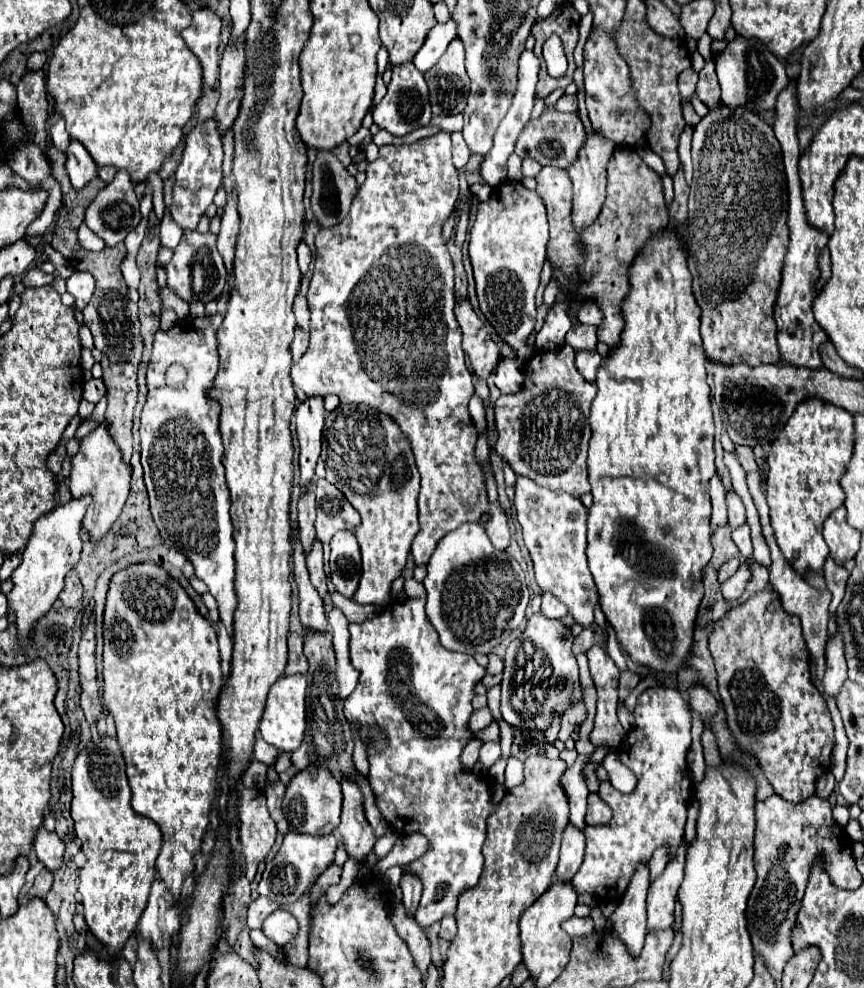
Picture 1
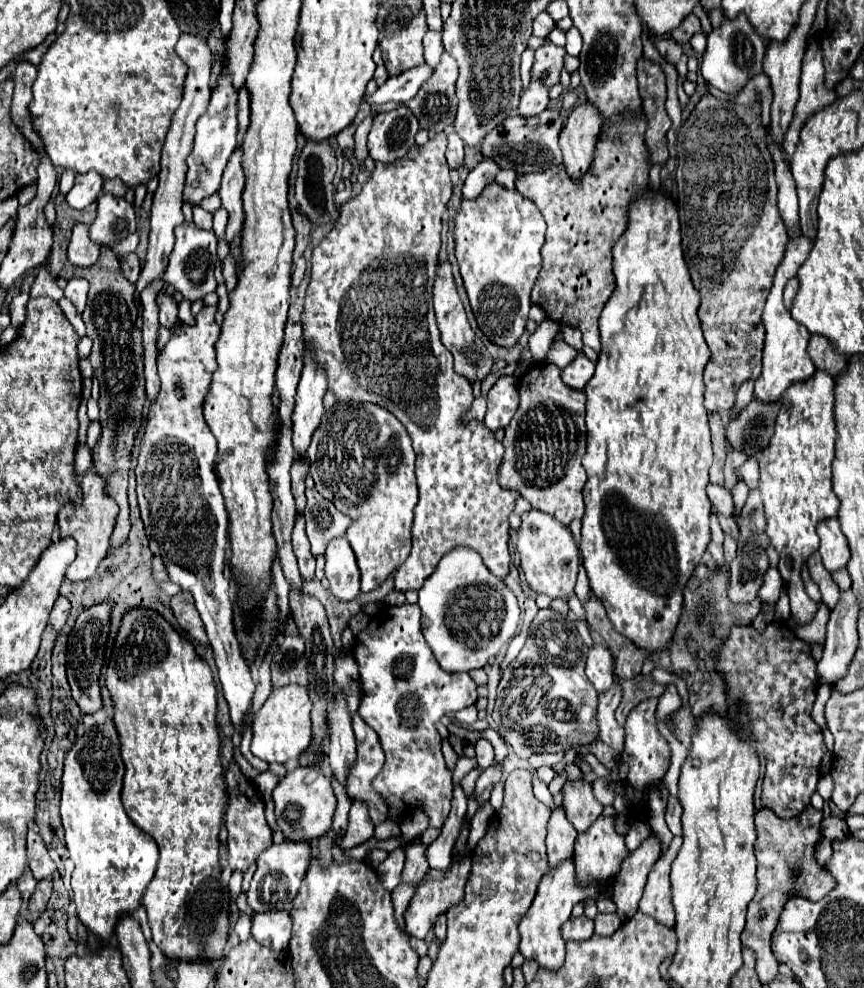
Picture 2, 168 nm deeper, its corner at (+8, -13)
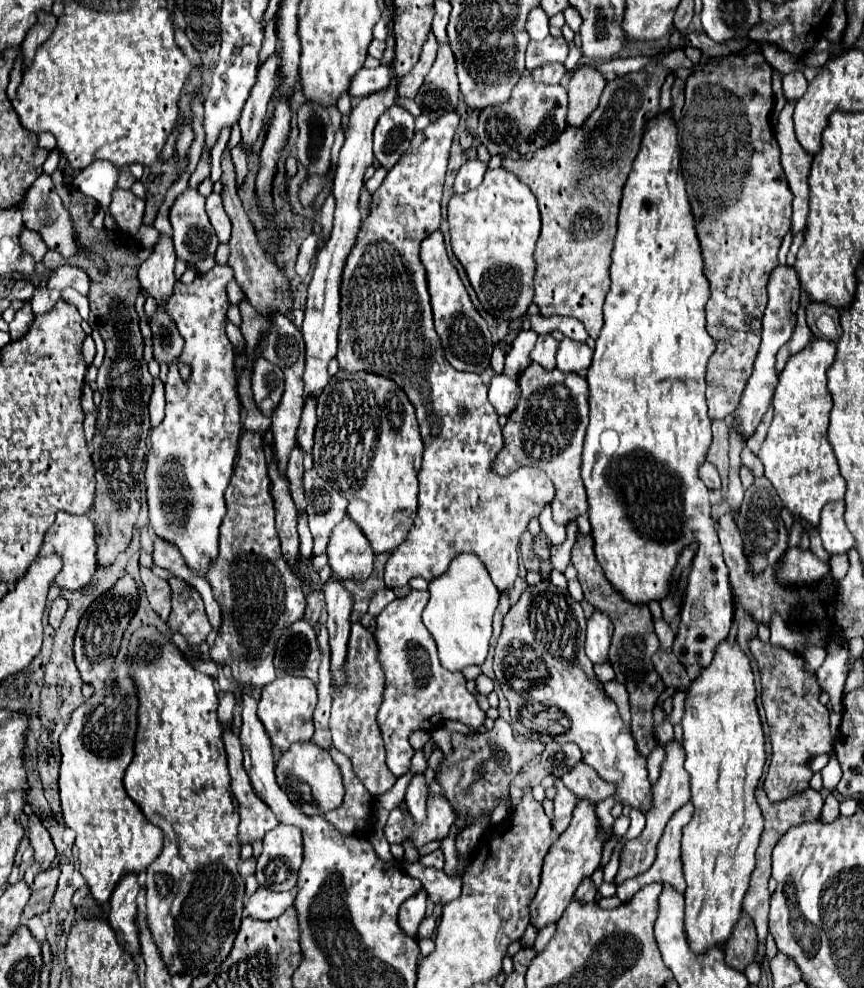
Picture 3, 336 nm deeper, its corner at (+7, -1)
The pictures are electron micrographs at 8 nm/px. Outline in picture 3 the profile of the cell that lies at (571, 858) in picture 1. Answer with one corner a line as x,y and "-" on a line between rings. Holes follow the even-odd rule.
556,779
556,797
554,797
554,819
552,819
552,829
554,829
554,835
562,835
572,819
572,811
576,807
576,799
574,799
574,793
568,791
560,779

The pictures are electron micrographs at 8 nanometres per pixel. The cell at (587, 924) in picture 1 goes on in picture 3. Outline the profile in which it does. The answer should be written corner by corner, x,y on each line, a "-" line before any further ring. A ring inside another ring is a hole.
584,879
582,883
580,883
580,887
576,889
576,901
580,901
580,903
592,903
594,901
594,897
596,897
596,887
592,885
592,881
590,879

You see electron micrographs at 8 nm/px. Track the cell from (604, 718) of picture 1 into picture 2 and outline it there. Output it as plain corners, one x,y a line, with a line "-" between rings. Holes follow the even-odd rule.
593,645
589,649
585,673
597,691
605,691
613,685
613,657
607,647

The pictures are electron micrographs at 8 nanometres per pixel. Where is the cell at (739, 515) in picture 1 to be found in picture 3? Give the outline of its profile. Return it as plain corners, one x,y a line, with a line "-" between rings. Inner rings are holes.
708,461
700,467
700,479
704,481
704,485
708,489
720,489
720,475
718,475
716,467
712,463
708,463

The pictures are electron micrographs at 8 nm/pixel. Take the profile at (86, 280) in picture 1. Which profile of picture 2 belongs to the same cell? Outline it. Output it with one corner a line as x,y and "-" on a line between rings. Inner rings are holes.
71,279
65,287
65,297
73,301
79,313
83,313
87,305
87,291
89,291
89,283
85,283
85,279

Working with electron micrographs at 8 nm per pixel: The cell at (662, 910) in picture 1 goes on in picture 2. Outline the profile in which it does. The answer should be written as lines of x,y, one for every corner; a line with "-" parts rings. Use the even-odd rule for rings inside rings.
673,837
673,841
669,843
669,847
665,849
665,853
657,859
657,863
653,865
651,873
649,873
649,881
645,885
643,897
639,901
639,909
645,915
655,917
659,923
673,927
675,925
675,913
673,913
673,901
671,901
671,883
669,883
669,871
671,871
671,863
679,853
683,839
681,837

